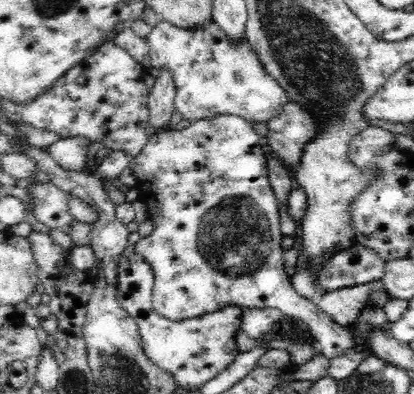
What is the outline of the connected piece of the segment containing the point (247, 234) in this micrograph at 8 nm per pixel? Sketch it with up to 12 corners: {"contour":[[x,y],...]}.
{"contour":[[252,123],[159,130],[130,159],[132,247],[181,322],[279,309],[356,350],[284,266]]}

